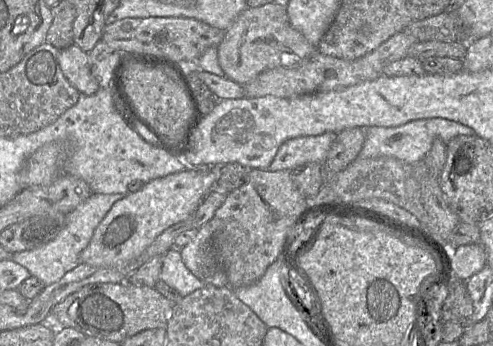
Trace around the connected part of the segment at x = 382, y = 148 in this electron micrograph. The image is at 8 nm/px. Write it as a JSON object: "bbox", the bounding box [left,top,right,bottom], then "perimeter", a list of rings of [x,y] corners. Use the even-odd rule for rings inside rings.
{"bbox":[356,118,475,164],"perimeter":[[[429,118],[410,121],[397,127],[362,127],[365,129],[365,142],[356,159],[372,159],[378,157],[393,157],[408,164],[415,164],[425,158],[431,150],[435,139],[441,139],[446,144],[457,136],[472,136],[475,132],[472,128],[461,123],[444,118]]]}

